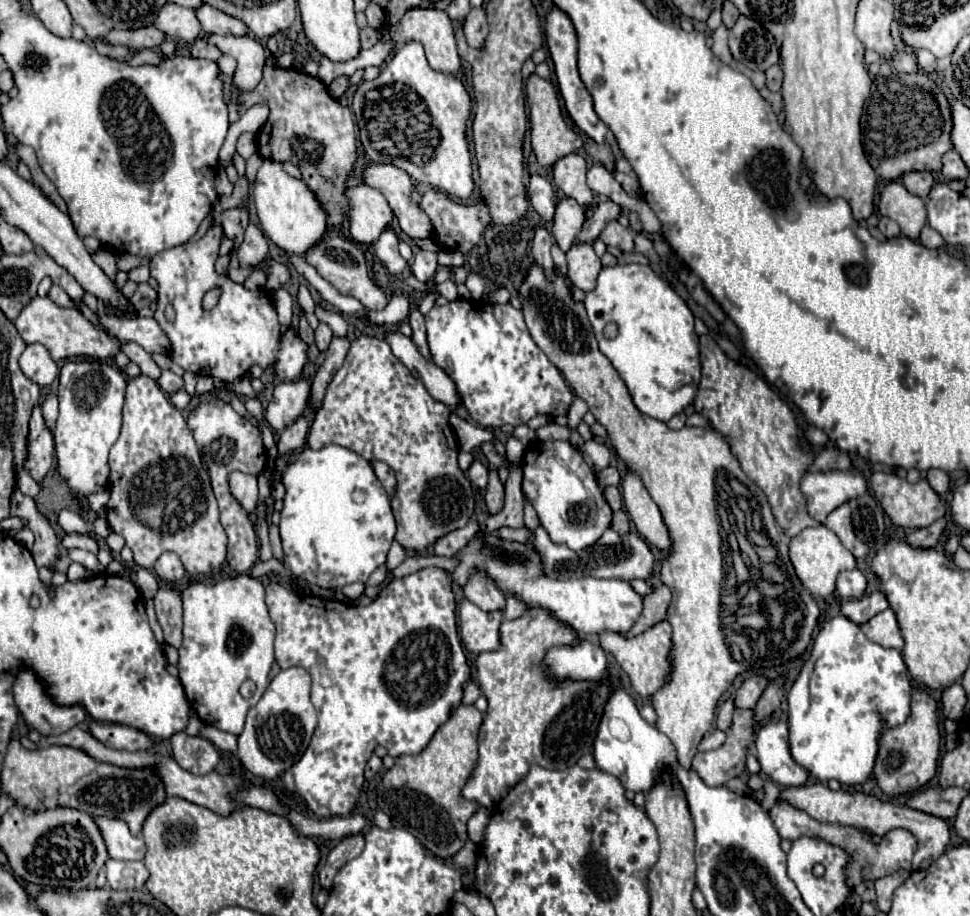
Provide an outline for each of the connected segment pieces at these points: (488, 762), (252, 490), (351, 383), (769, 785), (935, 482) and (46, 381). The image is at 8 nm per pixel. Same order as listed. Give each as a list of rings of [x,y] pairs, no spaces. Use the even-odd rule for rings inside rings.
[[[529,606],[523,612],[523,616],[515,620],[505,620],[501,624],[501,648],[497,652],[479,654],[477,680],[483,694],[487,696],[489,708],[485,712],[485,720],[479,730],[479,764],[461,792],[467,800],[475,800],[479,806],[485,808],[495,808],[505,798],[505,792],[509,792],[513,784],[525,778],[531,764],[539,764],[543,768],[553,768],[553,770],[565,770],[577,764],[581,756],[593,754],[599,722],[603,718],[605,706],[615,686],[597,680],[571,680],[571,678],[557,680],[547,674],[547,666],[543,662],[545,654],[551,648],[575,646],[577,642],[579,634],[569,624],[557,620],[553,612],[545,608]]]
[[[231,472],[229,474],[229,490],[237,498],[237,502],[251,514],[257,504],[257,476]]]
[[[361,336],[351,342],[349,354],[343,366],[335,372],[331,384],[325,390],[321,408],[315,412],[315,418],[309,428],[307,444],[317,450],[329,444],[345,446],[365,460],[383,460],[397,476],[395,494],[391,496],[391,508],[397,520],[395,540],[415,554],[427,554],[439,538],[445,534],[463,528],[475,510],[475,496],[467,474],[459,468],[459,444],[455,432],[449,424],[449,406],[435,400],[425,384],[417,380],[391,352],[389,344],[375,336]]]
[[[765,781],[763,785],[764,798],[760,802],[761,807],[764,811],[769,811],[777,802],[782,788],[772,781]]]
[[[929,470],[929,472],[927,472],[927,482],[929,482],[929,486],[931,486],[939,496],[943,496],[943,494],[949,490],[949,476],[947,476],[947,472]]]
[[[29,344],[19,358],[19,366],[25,376],[29,376],[39,386],[49,386],[59,374],[55,360],[43,344]]]

